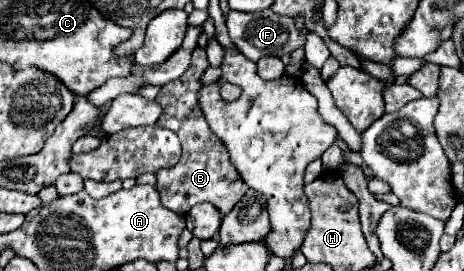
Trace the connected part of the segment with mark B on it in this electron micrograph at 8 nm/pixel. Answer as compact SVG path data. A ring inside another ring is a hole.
M195 48L189 70L177 82L165 84L157 96L157 102L163 106L163 114L157 126L173 130L181 138L181 146L183 146L183 156L179 164L169 170L159 170L157 190L161 194L163 206L181 214L187 214L189 208L199 202L211 202L217 206L221 214L227 214L249 190L243 178L239 176L237 168L231 164L225 144L211 132L199 108L199 90L203 88L201 74L207 68L209 68L209 62L207 62L205 50Z

